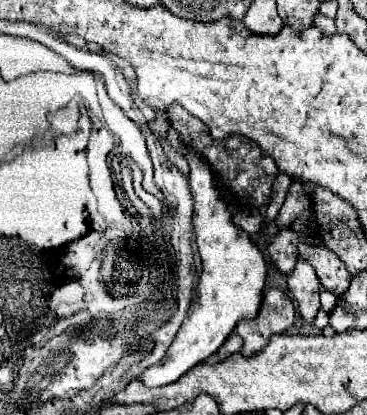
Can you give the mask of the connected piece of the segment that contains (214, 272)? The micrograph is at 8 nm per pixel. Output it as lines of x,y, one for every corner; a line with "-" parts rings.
192,150
186,152
186,160
190,166
188,184
194,198
194,230
196,230
198,252
202,258
202,274
196,288
196,298
190,304
190,312
180,332
176,334
172,346
168,348
166,356
140,376
140,380
148,388
176,382
190,368
194,368
196,364
204,362
210,354
214,354
240,320
256,318
262,302
264,280
266,280
264,254
250,240
250,236
246,236
246,232
242,232
238,226
232,224
230,218
232,208
228,202
222,200
220,192
216,190
212,170

